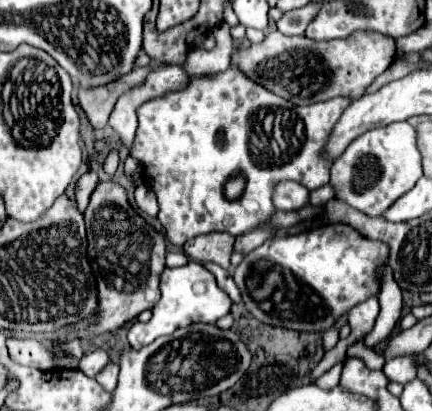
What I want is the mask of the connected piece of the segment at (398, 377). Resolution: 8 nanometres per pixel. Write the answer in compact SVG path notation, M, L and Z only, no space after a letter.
M399 356L385 362L385 376L391 382L407 384L415 378L415 356Z

